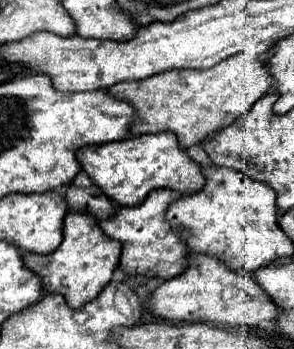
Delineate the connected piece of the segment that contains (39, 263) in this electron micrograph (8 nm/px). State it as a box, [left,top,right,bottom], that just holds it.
[22,212,120,308]

